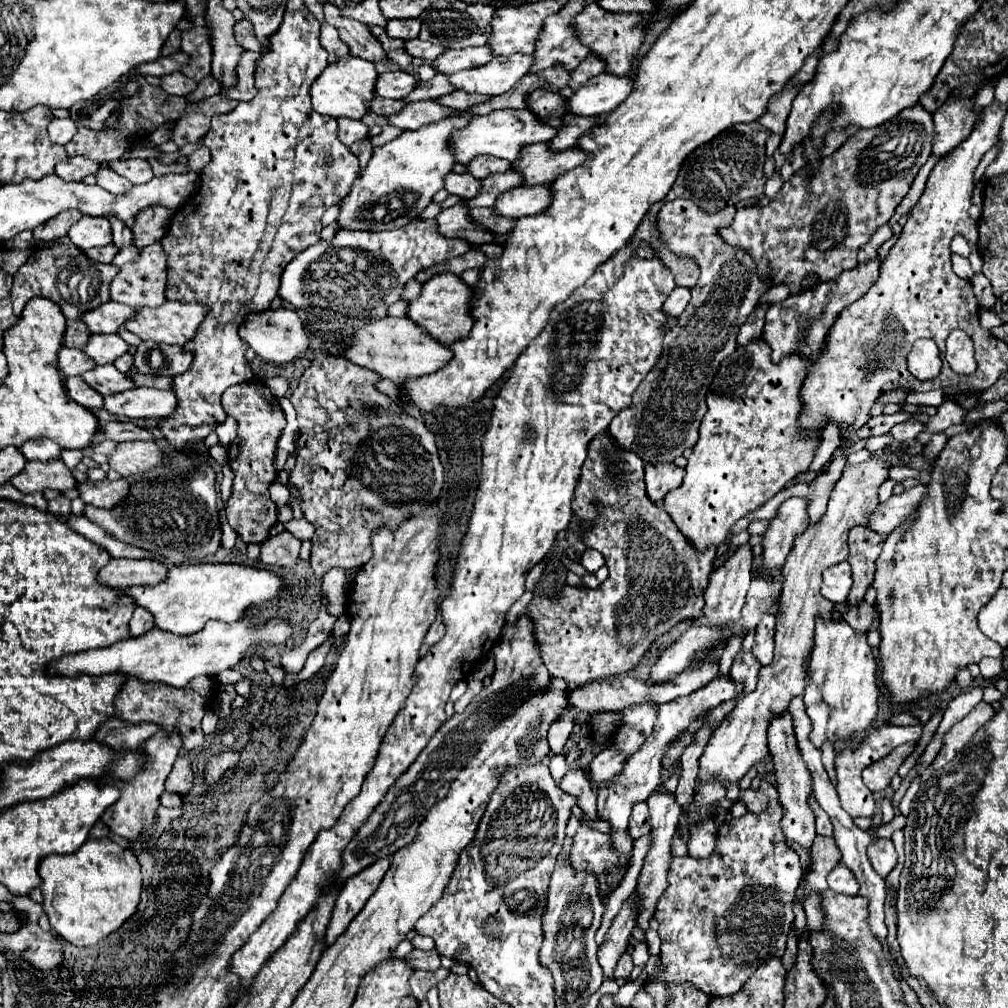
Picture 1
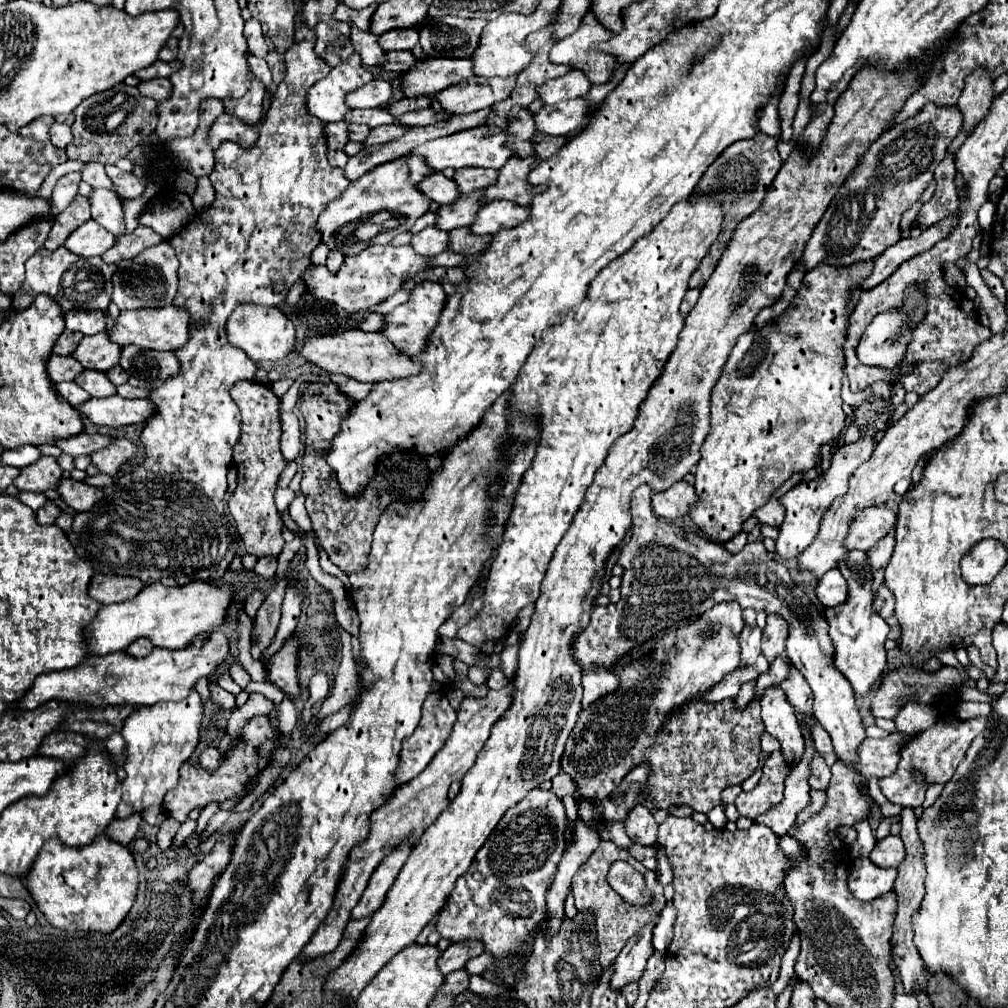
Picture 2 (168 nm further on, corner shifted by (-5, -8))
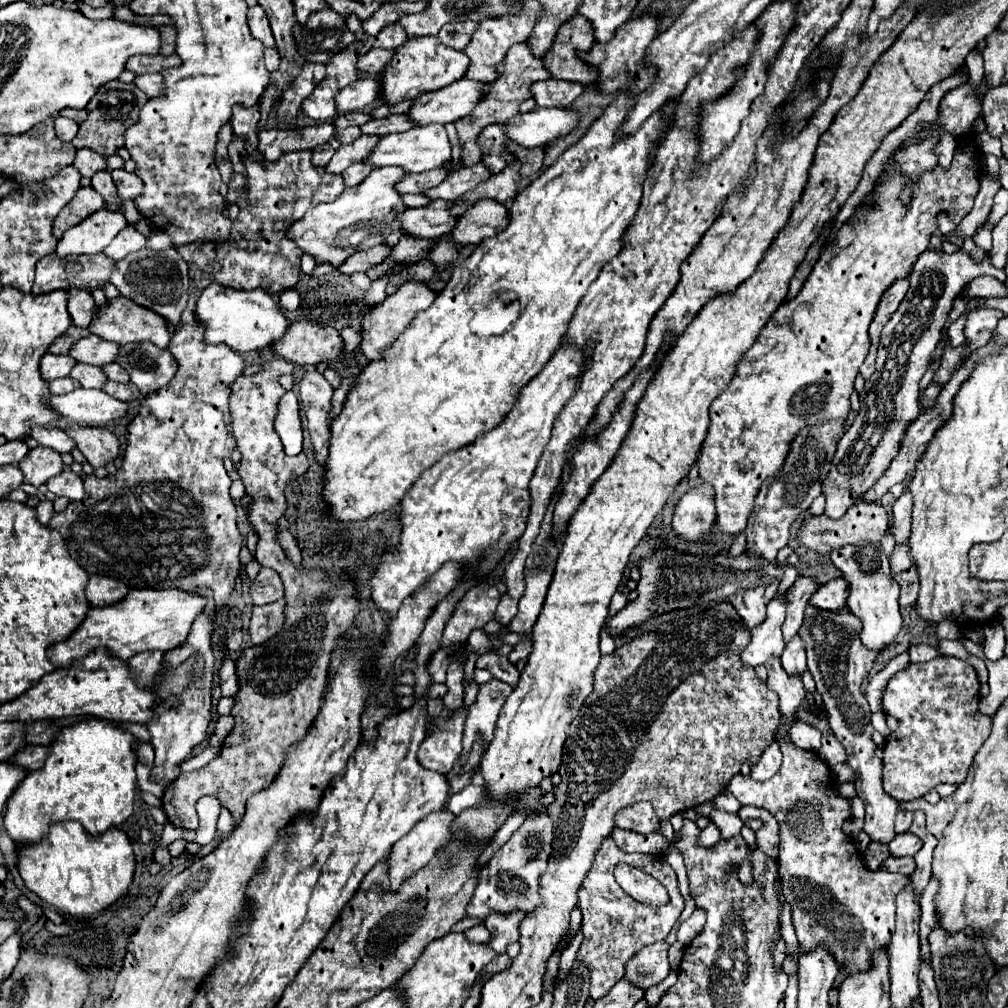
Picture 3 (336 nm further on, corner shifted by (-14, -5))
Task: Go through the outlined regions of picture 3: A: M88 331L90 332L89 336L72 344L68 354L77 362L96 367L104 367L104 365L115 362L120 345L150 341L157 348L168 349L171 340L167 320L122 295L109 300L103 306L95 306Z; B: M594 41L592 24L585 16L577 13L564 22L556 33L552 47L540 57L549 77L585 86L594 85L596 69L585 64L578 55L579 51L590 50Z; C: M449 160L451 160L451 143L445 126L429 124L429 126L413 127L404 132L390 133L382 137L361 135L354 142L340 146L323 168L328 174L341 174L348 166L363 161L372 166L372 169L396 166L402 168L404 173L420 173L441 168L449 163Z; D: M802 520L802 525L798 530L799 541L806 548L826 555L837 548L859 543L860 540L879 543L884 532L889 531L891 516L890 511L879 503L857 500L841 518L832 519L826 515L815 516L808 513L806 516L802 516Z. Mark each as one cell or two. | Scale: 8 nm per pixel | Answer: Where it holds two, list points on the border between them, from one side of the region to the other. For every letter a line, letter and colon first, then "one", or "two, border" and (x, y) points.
A: two, border (90, 333), (99, 335), (103, 339), (108, 339), (119, 345)
B: one
C: two, border (380, 136), (372, 149), (363, 161)
D: one

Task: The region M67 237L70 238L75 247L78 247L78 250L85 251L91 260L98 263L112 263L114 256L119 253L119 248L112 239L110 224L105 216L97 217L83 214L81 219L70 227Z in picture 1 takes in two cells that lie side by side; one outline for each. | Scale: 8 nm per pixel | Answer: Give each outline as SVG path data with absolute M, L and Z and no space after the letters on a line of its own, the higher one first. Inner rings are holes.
M85 215L70 227L67 237L78 250L89 251L113 243L111 227L105 216Z
M110 243L109 245L104 245L103 247L93 247L93 250L85 251L86 255L98 263L112 263L114 256L119 253L119 248L117 244Z

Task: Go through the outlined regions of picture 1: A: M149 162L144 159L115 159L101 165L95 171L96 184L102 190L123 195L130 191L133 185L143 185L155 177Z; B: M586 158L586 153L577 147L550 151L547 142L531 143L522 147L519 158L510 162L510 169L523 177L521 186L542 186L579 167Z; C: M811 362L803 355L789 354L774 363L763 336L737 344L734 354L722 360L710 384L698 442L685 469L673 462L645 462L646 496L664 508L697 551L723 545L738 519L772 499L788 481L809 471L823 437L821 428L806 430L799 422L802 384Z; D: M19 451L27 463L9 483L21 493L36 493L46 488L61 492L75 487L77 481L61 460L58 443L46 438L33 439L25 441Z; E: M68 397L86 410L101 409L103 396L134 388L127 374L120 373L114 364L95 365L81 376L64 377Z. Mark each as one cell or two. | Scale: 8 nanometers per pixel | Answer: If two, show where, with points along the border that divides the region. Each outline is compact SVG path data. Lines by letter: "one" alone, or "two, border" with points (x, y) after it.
A: two, border (106, 165), (120, 175), (133, 184)
B: one
C: two, border (685, 469), (681, 484), (671, 490), (662, 499), (661, 504)
D: two, border (60, 459), (50, 458), (45, 461), (30, 459), (27, 461)
E: two, border (81, 376), (90, 387), (103, 395)

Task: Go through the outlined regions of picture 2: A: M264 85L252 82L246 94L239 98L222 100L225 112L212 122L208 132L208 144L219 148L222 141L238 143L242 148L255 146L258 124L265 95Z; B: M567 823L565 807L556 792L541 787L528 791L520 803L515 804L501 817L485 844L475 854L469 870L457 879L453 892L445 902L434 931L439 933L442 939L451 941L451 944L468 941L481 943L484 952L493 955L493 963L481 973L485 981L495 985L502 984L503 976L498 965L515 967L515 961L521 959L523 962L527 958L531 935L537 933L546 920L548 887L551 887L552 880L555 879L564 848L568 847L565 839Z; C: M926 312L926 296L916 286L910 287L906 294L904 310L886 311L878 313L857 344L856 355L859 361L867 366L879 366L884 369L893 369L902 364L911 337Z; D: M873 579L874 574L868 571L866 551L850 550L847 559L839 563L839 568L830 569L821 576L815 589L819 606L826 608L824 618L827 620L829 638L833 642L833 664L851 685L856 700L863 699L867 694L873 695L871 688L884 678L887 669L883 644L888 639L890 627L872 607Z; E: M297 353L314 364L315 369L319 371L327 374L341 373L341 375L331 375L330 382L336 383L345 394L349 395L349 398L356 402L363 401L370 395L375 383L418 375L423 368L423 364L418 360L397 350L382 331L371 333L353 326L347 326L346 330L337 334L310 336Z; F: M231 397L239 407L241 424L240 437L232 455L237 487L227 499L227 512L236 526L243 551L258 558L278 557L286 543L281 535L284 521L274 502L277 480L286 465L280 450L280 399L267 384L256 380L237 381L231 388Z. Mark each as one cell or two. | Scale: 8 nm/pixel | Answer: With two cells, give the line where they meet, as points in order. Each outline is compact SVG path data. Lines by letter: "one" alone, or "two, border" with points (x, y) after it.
A: two, border (225, 112), (240, 118), (248, 125), (256, 125)
B: one
C: one
D: two, border (838, 568), (847, 584), (847, 598), (835, 606), (826, 608)
E: two, border (341, 375), (357, 380), (373, 384)
F: one

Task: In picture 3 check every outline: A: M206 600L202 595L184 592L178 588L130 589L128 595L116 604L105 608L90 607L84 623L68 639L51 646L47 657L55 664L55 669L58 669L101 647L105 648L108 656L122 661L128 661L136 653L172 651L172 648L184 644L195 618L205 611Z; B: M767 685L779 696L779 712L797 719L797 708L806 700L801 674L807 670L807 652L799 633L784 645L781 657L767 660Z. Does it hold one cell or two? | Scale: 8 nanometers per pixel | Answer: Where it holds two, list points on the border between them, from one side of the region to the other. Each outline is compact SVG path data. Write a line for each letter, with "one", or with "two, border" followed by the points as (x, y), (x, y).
A: one
B: two, border (780, 657), (781, 665), (789, 674), (800, 675)

